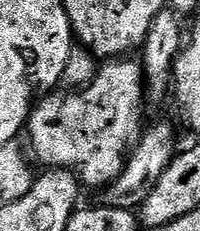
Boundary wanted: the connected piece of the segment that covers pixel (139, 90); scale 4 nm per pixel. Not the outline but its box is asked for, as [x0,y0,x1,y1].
[25,59,145,190]

